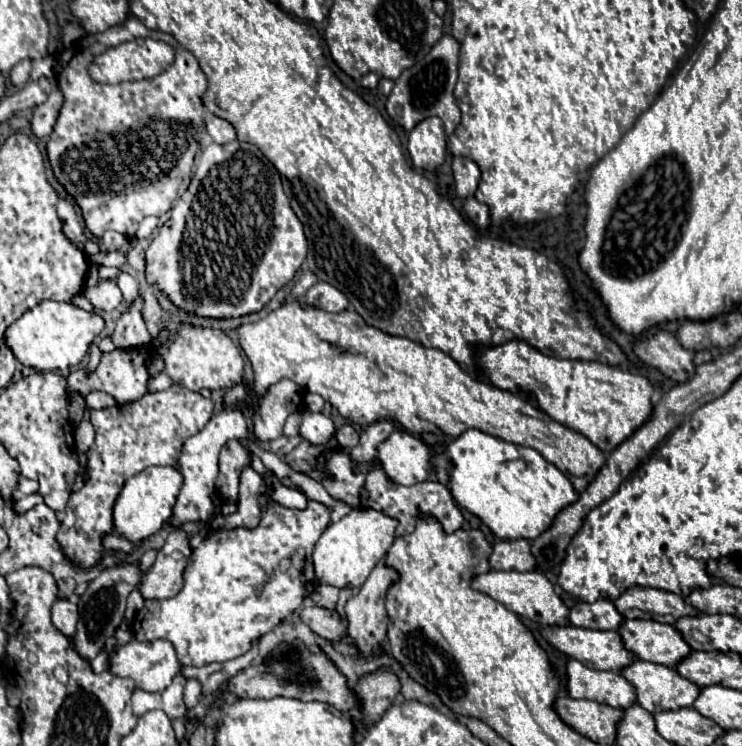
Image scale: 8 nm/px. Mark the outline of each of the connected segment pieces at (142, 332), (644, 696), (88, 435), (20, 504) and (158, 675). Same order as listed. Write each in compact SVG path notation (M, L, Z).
M137 298L133 304L129 304L127 312L123 312L121 318L117 320L115 332L111 336L115 348L129 350L129 348L141 348L141 346L149 344L151 336L145 328L141 308L143 308L143 300Z
M635 660L621 674L637 688L637 704L641 704L651 714L665 712L665 710L689 708L689 706L693 706L693 700L697 700L699 690L701 690L697 684L689 682L687 678L683 678L675 668L653 664L653 662L645 662L645 660Z
M81 422L79 428L77 428L77 434L75 434L75 442L77 442L79 462L81 462L81 466L85 468L85 478L89 476L89 474L87 474L87 452L89 452L89 446L93 444L93 438L95 438L93 426L91 426L89 422Z
M37 492L37 494L31 494L31 496L19 496L17 500L15 500L15 512L17 514L23 514L23 512L27 512L27 510L31 510L35 504L41 504L43 500L41 500L41 494Z
M131 640L129 644L119 646L111 656L111 672L135 680L135 684L147 692L163 692L171 684L173 676L181 672L181 662L169 640L153 640L153 642Z

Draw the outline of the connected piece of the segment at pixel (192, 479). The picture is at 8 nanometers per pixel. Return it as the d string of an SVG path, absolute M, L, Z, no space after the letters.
M225 408L217 412L199 434L185 440L177 462L179 472L183 474L183 486L173 506L173 516L167 520L167 524L181 526L185 522L195 522L195 520L201 520L201 523L208 522L215 510L211 502L211 494L215 490L215 478L219 473L219 450L225 446L229 438L245 438L245 436L247 436L247 422L243 412L237 408Z

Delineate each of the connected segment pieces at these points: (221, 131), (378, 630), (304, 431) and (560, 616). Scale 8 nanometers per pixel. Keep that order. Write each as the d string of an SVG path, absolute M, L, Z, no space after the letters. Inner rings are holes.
M211 116L207 120L207 132L209 136L217 142L217 144L227 144L227 142L233 142L237 138L235 134L235 128L223 120L223 118L217 118L217 116Z
M377 564L373 568L373 572L369 574L365 584L359 588L357 594L353 594L347 604L345 604L345 616L347 616L347 636L351 638L351 642L357 646L357 650L363 656L379 656L381 654L381 644L387 640L387 610L385 610L385 592L387 588L399 580L399 574L385 566L385 564Z
M305 412L301 422L301 436L311 444L327 444L335 434L335 424L321 412Z
M487 572L481 576L475 576L471 586L479 592L489 594L493 600L501 602L507 610L517 612L519 616L533 620L541 626L567 626L569 620L569 608L563 604L563 600L555 594L553 584L541 574L541 572Z

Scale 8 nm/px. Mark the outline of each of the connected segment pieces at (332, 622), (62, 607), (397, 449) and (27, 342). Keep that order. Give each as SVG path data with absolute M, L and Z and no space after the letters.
M305 606L299 610L299 618L303 624L307 624L315 634L319 634L325 640L337 642L343 634L343 622L335 610Z
M55 600L51 612L55 628L67 638L73 638L77 624L77 604L73 600Z
M395 430L379 446L379 464L389 478L403 486L427 480L429 460L433 460L433 448L405 430Z
M43 300L35 308L27 310L15 324L5 332L7 346L13 350L17 360L35 370L65 372L77 366L89 352L93 340L105 328L105 320L95 312L85 312L69 302Z

